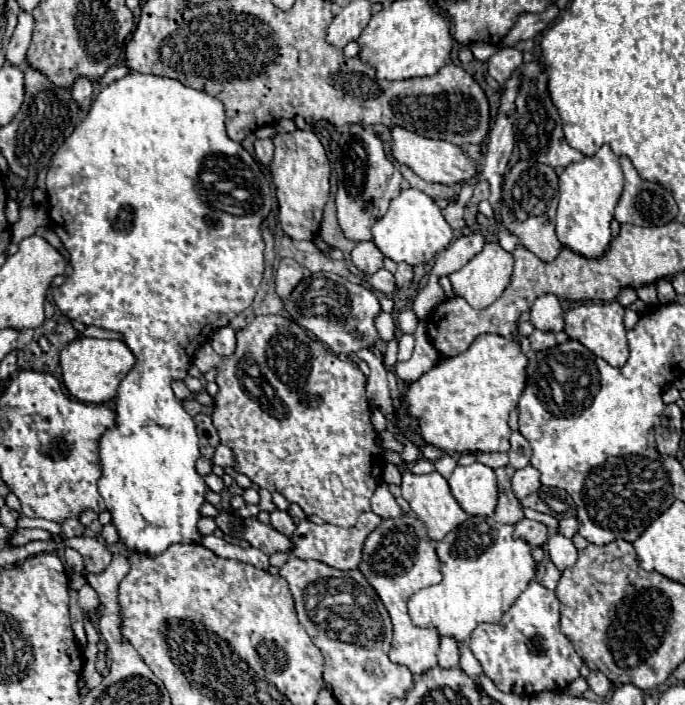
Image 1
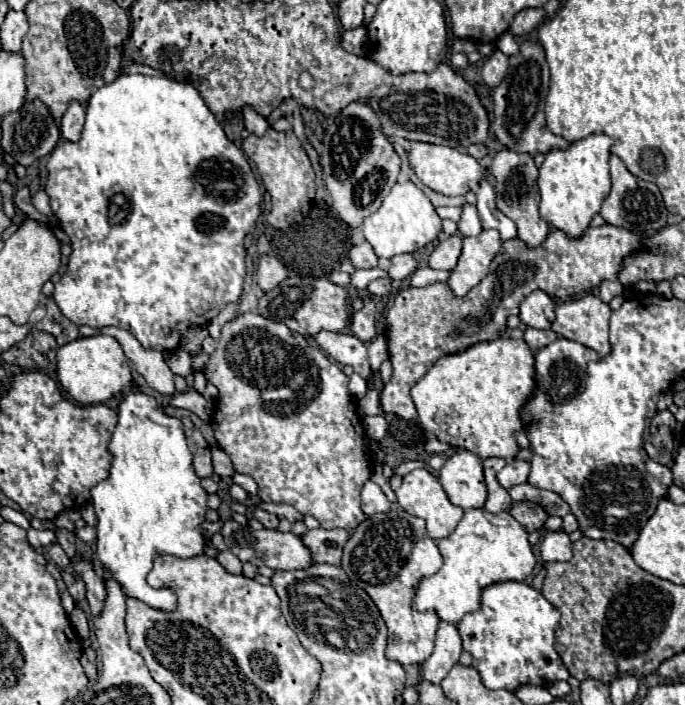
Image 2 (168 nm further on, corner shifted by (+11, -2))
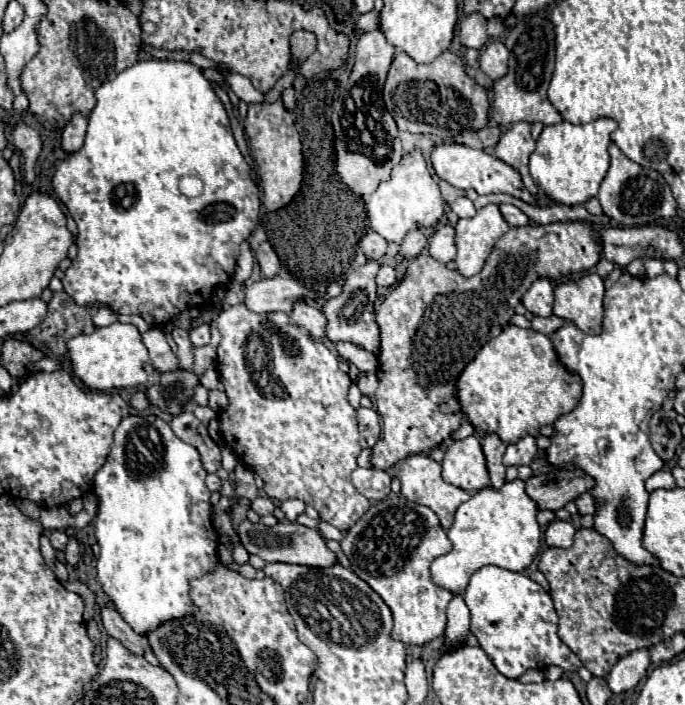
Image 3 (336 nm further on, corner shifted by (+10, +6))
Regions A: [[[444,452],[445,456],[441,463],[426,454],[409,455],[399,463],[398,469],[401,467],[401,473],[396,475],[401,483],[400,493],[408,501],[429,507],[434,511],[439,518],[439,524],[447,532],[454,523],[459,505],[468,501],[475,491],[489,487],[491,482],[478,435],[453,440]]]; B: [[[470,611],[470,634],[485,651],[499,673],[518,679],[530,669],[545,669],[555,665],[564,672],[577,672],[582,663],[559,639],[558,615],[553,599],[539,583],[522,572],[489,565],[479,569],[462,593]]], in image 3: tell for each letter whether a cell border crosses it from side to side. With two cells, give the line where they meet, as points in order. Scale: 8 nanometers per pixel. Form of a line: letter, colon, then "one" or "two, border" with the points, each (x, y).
A: two, border (440, 463), (442, 478), (451, 484), (463, 488), (470, 494)
B: one

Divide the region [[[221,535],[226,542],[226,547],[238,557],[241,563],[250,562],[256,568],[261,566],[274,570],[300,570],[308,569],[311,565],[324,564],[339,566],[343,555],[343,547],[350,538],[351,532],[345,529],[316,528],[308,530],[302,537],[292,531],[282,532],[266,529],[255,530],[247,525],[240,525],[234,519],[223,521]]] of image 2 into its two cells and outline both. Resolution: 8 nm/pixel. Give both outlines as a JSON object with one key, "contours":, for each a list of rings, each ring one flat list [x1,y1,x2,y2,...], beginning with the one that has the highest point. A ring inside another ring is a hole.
{"contours":[[[234,519,223,521,224,526,221,530,221,535,226,542,226,547,238,557,241,563,250,562,251,565,255,565,256,568,261,566,269,567,274,570,300,570,308,569,311,565,315,565,313,561,313,555,310,549,303,543,301,537,294,534,292,531,282,532,278,530,266,529,255,530,247,525,240,525,236,523]],[[316,528,308,530,301,539,310,549,315,564,339,566,343,555,343,547,350,538,351,532,345,529]]]}

